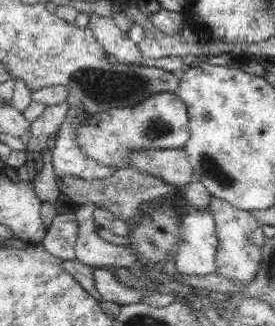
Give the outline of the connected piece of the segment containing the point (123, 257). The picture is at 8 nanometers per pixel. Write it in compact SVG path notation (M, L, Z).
M95 203L77 205L74 213L77 225L75 259L93 270L119 266L139 273L149 269L147 265L141 265L140 261L132 256L130 250L126 250L124 246L109 244L94 232L94 210L96 208Z

